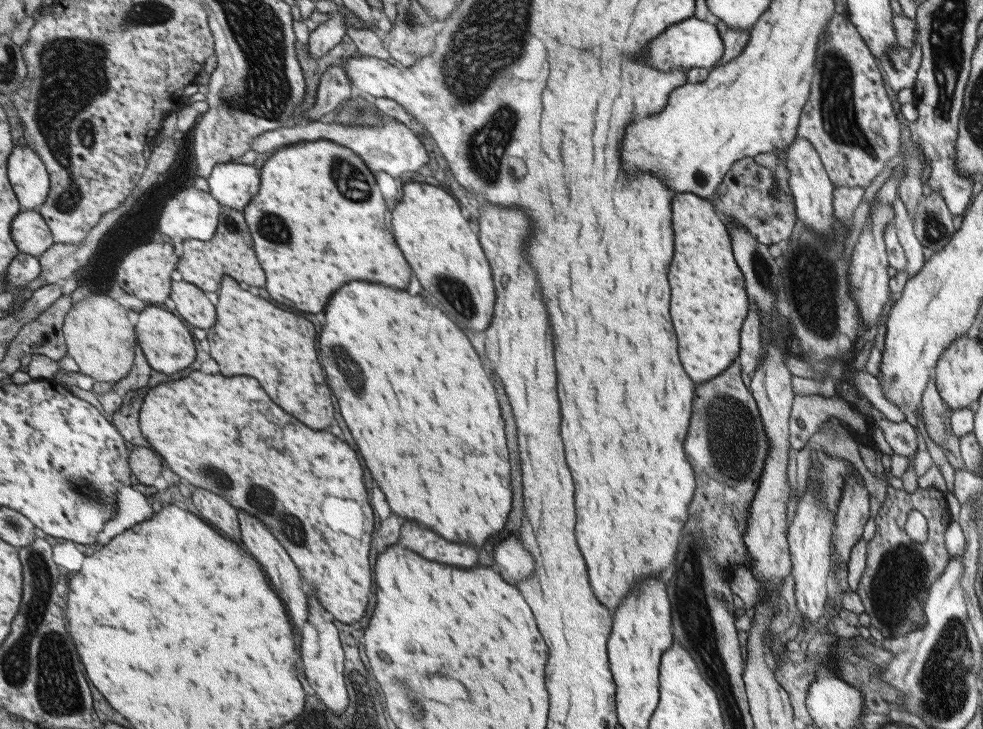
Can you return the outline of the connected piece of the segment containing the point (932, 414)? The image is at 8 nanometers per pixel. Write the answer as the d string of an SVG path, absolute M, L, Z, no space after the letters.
M934 373L927 377L927 383L921 393L922 420L929 438L938 446L942 446L946 439L945 406L933 384Z

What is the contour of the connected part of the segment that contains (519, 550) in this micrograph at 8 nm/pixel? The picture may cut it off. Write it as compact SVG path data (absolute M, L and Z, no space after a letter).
M507 534L495 545L493 550L493 558L499 566L501 576L505 576L505 580L509 580L509 584L517 582L519 578L524 580L530 576L530 572L536 568L535 561L522 547L519 538Z

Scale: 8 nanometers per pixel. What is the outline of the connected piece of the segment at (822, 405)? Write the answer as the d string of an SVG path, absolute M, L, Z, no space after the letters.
M797 394L797 404L793 404L793 420L789 420L790 446L797 451L801 449L829 417L841 420L852 433L868 434L872 439L872 424L837 394L828 398L818 394Z

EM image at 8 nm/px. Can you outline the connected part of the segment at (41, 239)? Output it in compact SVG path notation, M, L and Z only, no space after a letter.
M38 210L21 212L12 224L12 237L20 252L40 257L53 246L52 229Z

